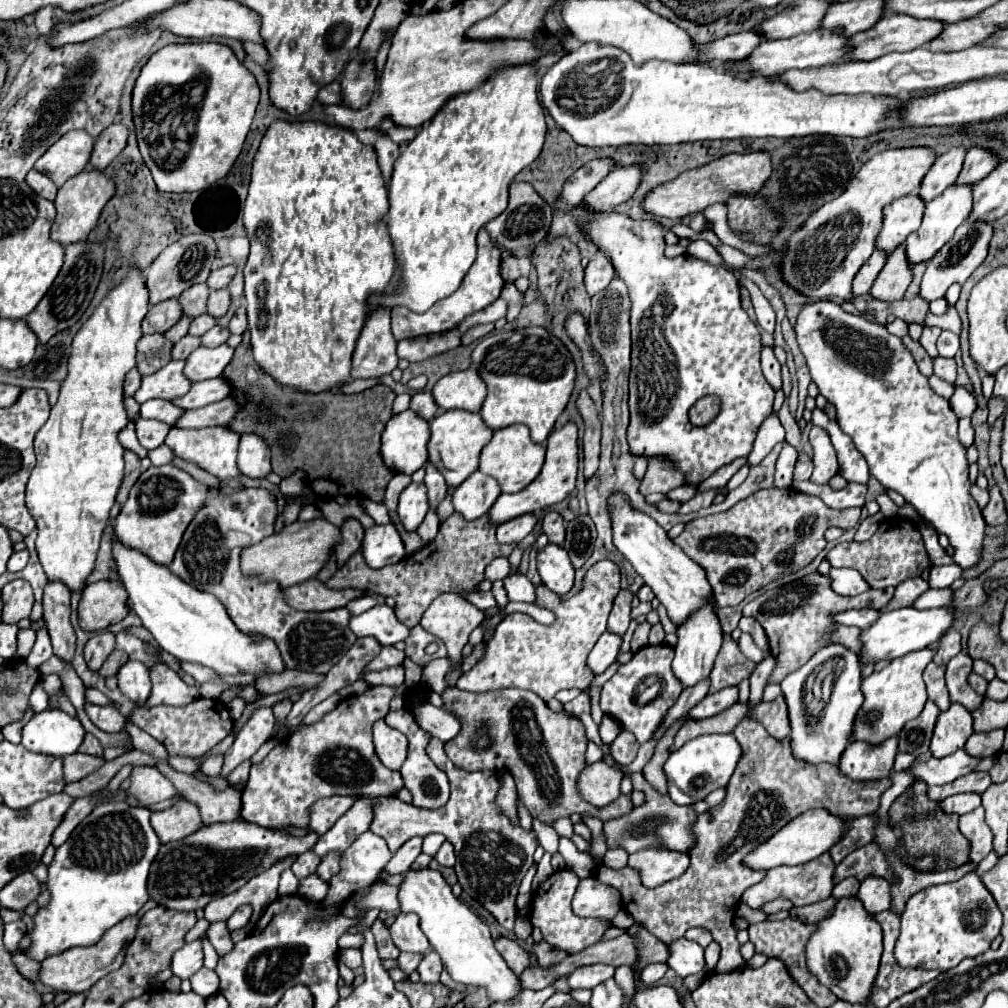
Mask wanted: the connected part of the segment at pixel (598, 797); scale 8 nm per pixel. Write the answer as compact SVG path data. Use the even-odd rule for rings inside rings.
M590 763L586 765L580 775L578 775L578 793L582 795L584 801L604 807L612 803L620 795L620 781L622 773L616 771L614 767L608 767L606 763Z

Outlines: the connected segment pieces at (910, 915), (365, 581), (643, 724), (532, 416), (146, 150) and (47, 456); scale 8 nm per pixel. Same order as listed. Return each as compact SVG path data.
M970 871L958 881L932 885L908 899L894 957L900 967L950 971L960 961L988 951L990 943L1000 935L1000 929L1002 911L982 879Z
M452 513L442 525L434 539L434 545L426 545L414 555L404 557L400 563L386 565L382 569L370 569L362 561L362 553L354 553L330 579L330 589L360 589L376 595L386 595L396 601L396 617L406 625L414 627L420 623L428 605L442 593L472 591L478 581L484 579L486 565L496 557L508 557L516 545L500 545L496 541L496 525L488 523L488 515L476 521L466 521L460 513Z
M646 645L642 647L630 663L620 665L610 681L604 683L600 693L600 707L608 715L616 717L616 721L630 733L636 735L638 743L650 741L654 731L664 721L668 709L674 705L678 695L682 693L682 683L674 677L670 661L674 659L674 647L662 645Z
M524 327L524 329L504 329L498 333L492 333L484 337L476 349L472 351L472 369L478 371L482 381L486 383L488 395L484 399L484 405L480 409L482 421L490 429L502 429L514 423L524 423L530 429L530 437L534 443L544 443L558 419L558 415L564 411L572 387L574 387L574 363L568 353L568 349L562 345L562 341L554 335L550 335L544 327Z
M170 43L150 55L132 91L140 153L160 191L200 191L222 179L242 151L260 87L228 45Z
M130 265L126 277L108 291L100 301L88 321L78 329L72 339L72 353L68 359L68 375L62 383L58 403L52 407L52 413L44 427L36 433L36 467L32 469L28 487L26 487L26 505L36 519L38 539L36 549L40 563L48 579L58 579L70 589L82 589L86 577L90 575L98 551L98 543L108 521L110 507L114 505L118 485L122 483L124 473L124 447L118 441L118 431L128 423L124 405L122 405L122 381L124 375L136 365L136 343L142 337L140 323L150 307L150 293L146 287L146 277L138 265Z

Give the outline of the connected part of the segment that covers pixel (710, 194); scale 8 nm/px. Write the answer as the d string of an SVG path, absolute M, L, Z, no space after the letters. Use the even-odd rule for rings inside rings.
M752 151L752 153L730 153L720 159L710 161L710 165L702 165L698 169L684 171L670 183L658 185L654 191L648 193L644 201L644 209L654 213L656 217L678 219L692 213L704 211L712 203L724 203L730 193L758 193L762 185L772 175L772 155L768 151Z

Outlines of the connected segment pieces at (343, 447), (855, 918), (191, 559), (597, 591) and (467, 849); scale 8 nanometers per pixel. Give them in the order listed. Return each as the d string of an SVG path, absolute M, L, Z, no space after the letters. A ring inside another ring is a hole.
M246 331L244 341L236 347L232 361L228 363L228 367L222 373L226 377L230 377L230 381L234 381L234 385L238 385L238 393L234 393L234 395L244 405L242 411L234 417L234 421L228 423L228 427L238 431L240 435L246 431L254 431L254 433L266 437L268 445L272 445L272 471L278 473L280 477L286 477L296 469L304 469L312 483L322 481L322 485L312 485L312 489L320 497L336 497L336 495L368 497L368 499L380 503L388 481L394 477L394 471L390 471L382 463L382 457L380 457L380 435L392 417L390 405L392 405L396 393L390 387L380 385L380 383L362 393L352 393L352 395L346 395L346 393L308 393L306 395L302 391L288 389L282 385L276 387L272 377L262 373L262 369L254 361L248 337L250 337L250 333Z
M856 895L836 899L832 915L816 925L816 931L810 935L806 943L808 971L836 997L850 1003L868 1001L874 977L878 973L880 955L882 927L874 919L874 913L868 913Z
M210 487L206 493L206 503L190 521L176 557L168 569L188 585L216 595L230 613L232 621L242 631L262 633L274 639L282 653L282 659L286 661L286 669L328 673L328 669L334 667L340 661L342 653L346 653L346 649L350 649L350 645L354 645L356 641L356 637L350 635L348 629L348 609L340 607L320 613L290 609L286 601L282 601L282 589L274 581L258 583L250 577L244 577L240 571L242 549L272 535L276 519L276 497L262 487L244 487L234 491L232 495L220 493L220 489Z
M610 559L594 563L582 579L582 589L570 599L562 599L546 585L536 585L534 603L550 609L556 615L556 621L552 625L540 625L526 613L506 615L498 623L494 635L486 641L484 657L458 679L456 687L470 693L520 687L538 693L544 701L550 701L562 689L588 689L594 673L586 665L586 659L598 637L606 631L606 621L618 591L620 569Z
M430 739L426 753L434 761L434 765L440 767L448 777L450 784L448 803L440 809L420 809L412 803L400 801L394 795L370 797L374 813L370 831L384 837L392 853L414 835L426 837L428 833L442 833L454 845L456 851L454 869L462 889L470 897L480 901L484 909L488 909L506 931L514 931L518 913L516 909L518 887L522 877L532 865L532 855L534 849L538 847L538 841L534 833L526 833L522 827L510 825L510 821L506 821L506 817L502 817L498 809L494 809L494 797L498 791L496 771L468 773L454 767L444 753L444 743L438 739Z

